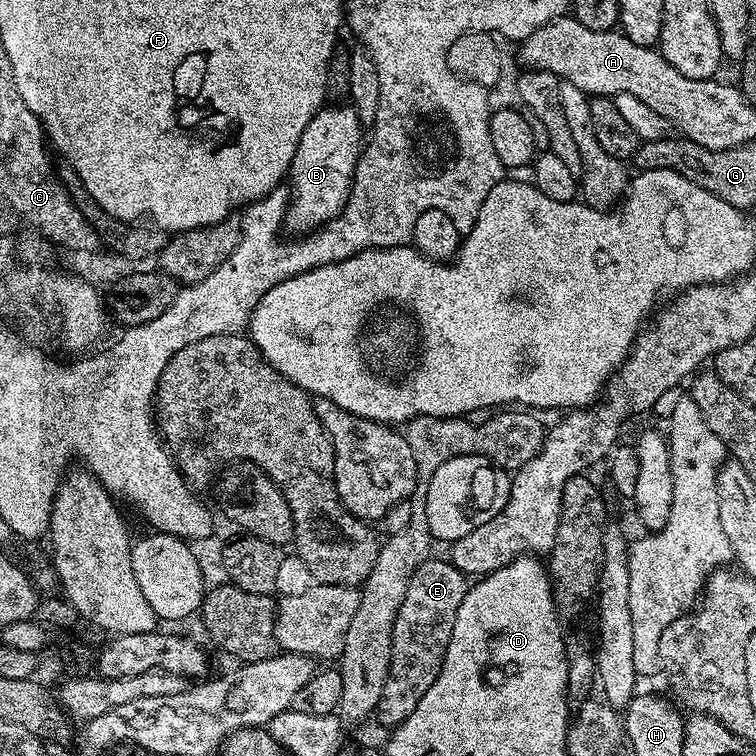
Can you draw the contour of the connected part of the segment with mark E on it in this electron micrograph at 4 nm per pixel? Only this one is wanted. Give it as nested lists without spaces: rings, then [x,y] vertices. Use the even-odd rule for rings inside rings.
[[[429,558],[418,566],[418,570],[414,570],[394,622],[392,670],[378,712],[378,717],[388,730],[406,722],[406,718],[414,714],[414,706],[422,702],[422,694],[434,686],[434,678],[438,678],[442,670],[446,646],[450,646],[458,606],[462,606],[462,598],[466,598],[470,587],[469,577],[459,572],[451,562],[436,559]]]

